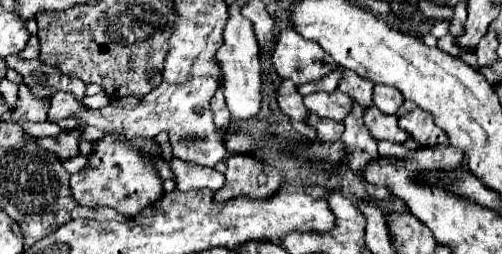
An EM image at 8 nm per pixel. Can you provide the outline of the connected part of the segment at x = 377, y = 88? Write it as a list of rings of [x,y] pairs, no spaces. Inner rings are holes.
[[[374,85],[374,105],[382,111],[382,113],[396,113],[398,107],[402,105],[404,97],[394,89],[394,87],[386,87],[386,85]]]

